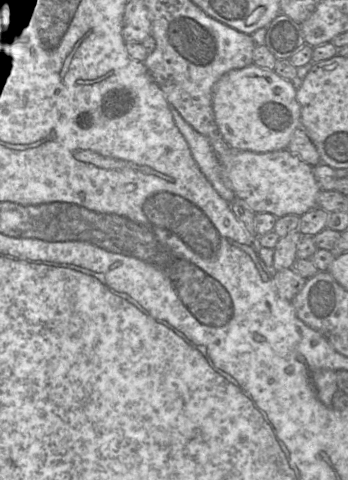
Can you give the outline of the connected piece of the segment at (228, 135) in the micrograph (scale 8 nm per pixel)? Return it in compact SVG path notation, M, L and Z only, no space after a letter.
M254 63L230 70L216 82L213 89L212 106L219 134L233 150L266 153L287 149L292 134L301 126L301 106L296 94L292 81L280 77L274 70L260 68Z

